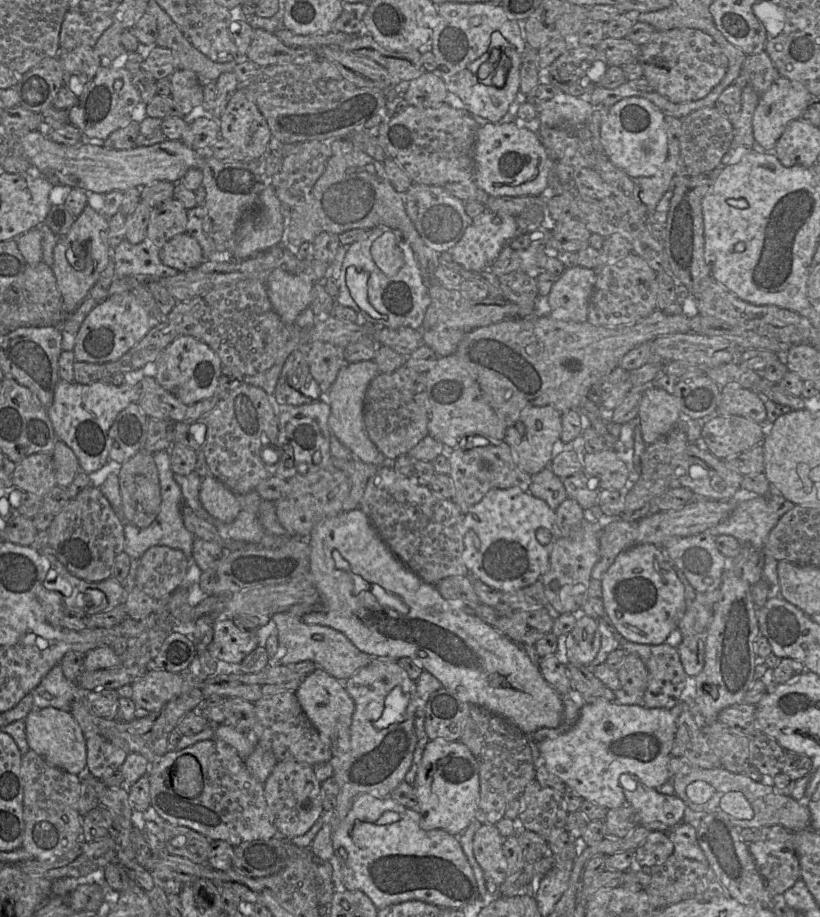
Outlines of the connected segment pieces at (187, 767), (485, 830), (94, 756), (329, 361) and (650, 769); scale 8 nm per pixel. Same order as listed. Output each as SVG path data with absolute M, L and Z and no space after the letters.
M192 755L180 757L175 764L173 788L185 798L195 798L203 790L203 775L199 761Z
M482 825L474 835L473 852L477 863L488 876L506 872L504 838L495 825Z
M101 736L88 737L86 747L86 773L99 780L120 768L128 755L125 750L113 745Z
M323 341L307 346L307 359L311 375L324 393L330 390L340 369L347 363L344 348Z
M615 701L585 702L576 722L555 738L539 742L540 752L547 769L562 780L584 800L605 807L608 810L626 804L624 791L619 783L622 774L630 774L647 788L655 789L670 781L669 760L673 738L677 732L677 720L688 705L678 702L671 709L647 708L639 705L622 705Z

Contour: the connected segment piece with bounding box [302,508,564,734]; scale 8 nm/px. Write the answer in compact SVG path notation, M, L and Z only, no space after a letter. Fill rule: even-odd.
M359 508L351 511L342 512L337 516L323 519L317 523L307 542L310 547L309 570L316 588L321 596L321 608L305 614L302 621L306 624L316 624L328 626L344 634L360 651L372 657L385 658L410 658L417 663L423 670L435 676L442 684L442 687L456 694L462 701L472 705L482 707L494 714L497 714L513 725L518 727L525 734L531 734L541 728L558 728L562 722L564 705L562 696L544 679L539 666L532 663L524 648L510 640L508 637L499 632L496 628L486 624L476 615L469 615L459 609L455 604L444 599L436 585L424 582L419 576L408 569L388 548L382 540L376 529L373 527L368 516Z

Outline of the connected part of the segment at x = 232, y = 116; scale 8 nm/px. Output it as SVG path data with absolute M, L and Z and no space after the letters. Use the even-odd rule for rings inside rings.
M240 87L234 92L218 122L220 137L247 156L260 157L268 151L272 133L245 89Z

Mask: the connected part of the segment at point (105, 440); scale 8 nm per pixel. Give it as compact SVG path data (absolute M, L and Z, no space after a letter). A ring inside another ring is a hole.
M132 375L123 384L116 386L96 381L91 384L79 384L59 380L55 386L52 404L47 408L47 415L57 439L70 447L78 458L80 469L90 474L109 461L111 438L109 430L118 415L130 403L139 399L139 375Z

